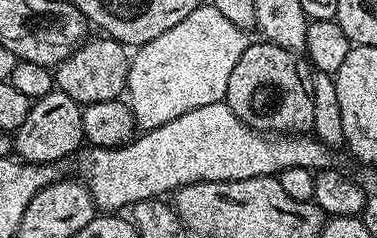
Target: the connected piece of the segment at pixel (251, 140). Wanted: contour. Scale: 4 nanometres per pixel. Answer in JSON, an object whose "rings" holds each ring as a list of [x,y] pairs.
{"rings":[[[226,100],[218,101],[217,103],[205,103],[205,107],[197,107],[193,111],[185,111],[185,115],[177,115],[177,119],[173,119],[173,123],[165,123],[156,129],[140,132],[138,136],[128,141],[125,145],[115,145],[112,149],[91,147],[88,150],[87,154],[84,152],[78,158],[78,160],[80,159],[80,174],[78,173],[78,176],[83,184],[86,185],[88,191],[91,192],[96,210],[99,211],[127,211],[138,201],[162,198],[165,195],[163,193],[167,193],[167,195],[174,194],[175,190],[180,189],[181,186],[192,185],[198,181],[236,181],[237,179],[253,179],[254,177],[274,177],[289,167],[305,167],[312,171],[318,171],[320,169],[330,169],[336,164],[336,150],[328,147],[325,143],[321,143],[313,135],[264,135],[259,130],[251,129],[245,123],[241,123],[241,119],[237,119],[237,115],[233,115],[233,111],[227,106]]]}

